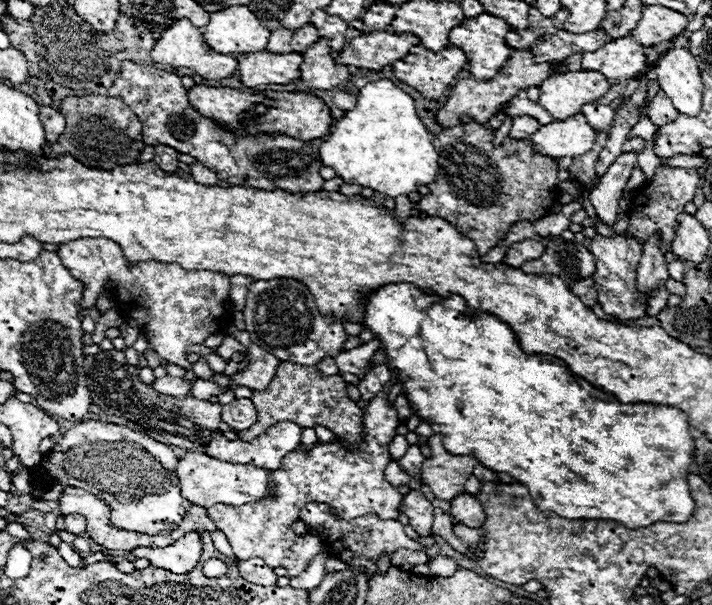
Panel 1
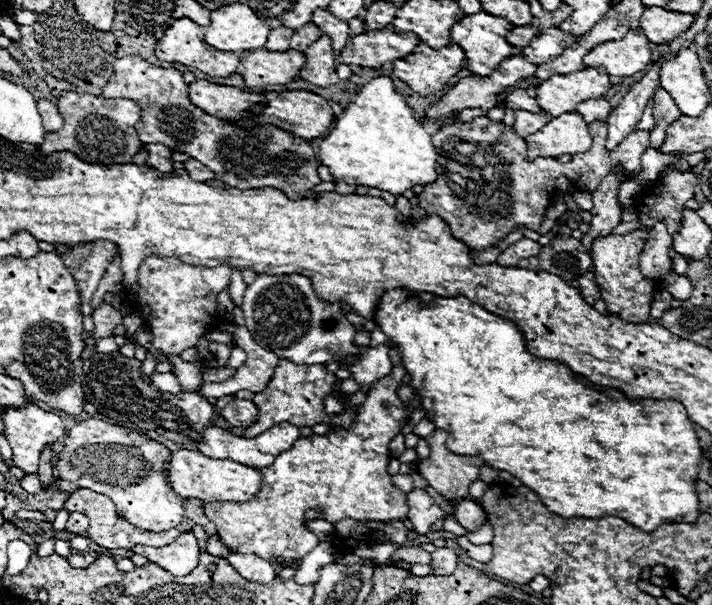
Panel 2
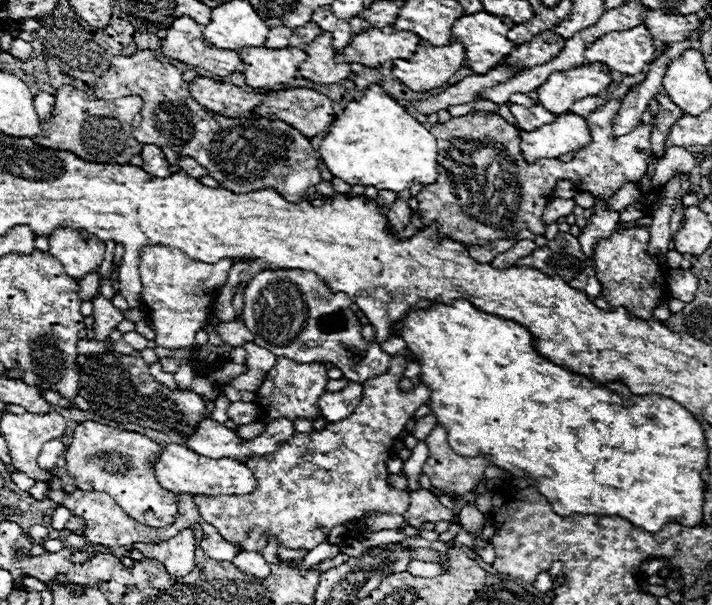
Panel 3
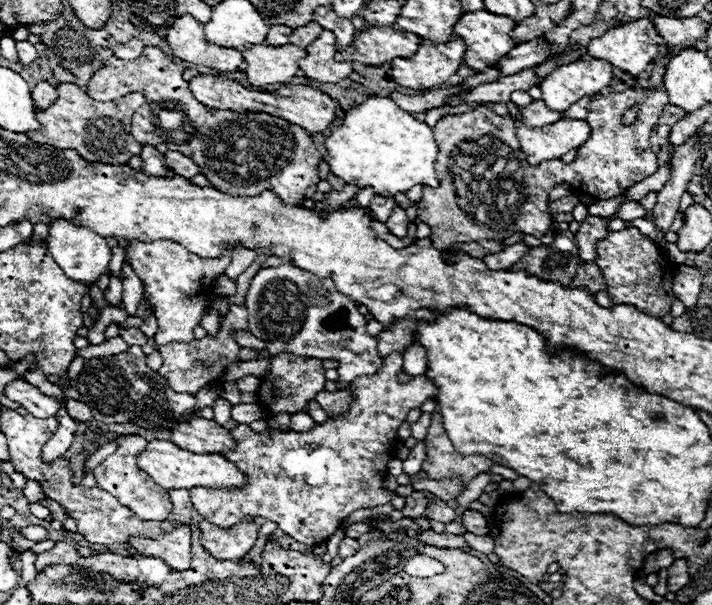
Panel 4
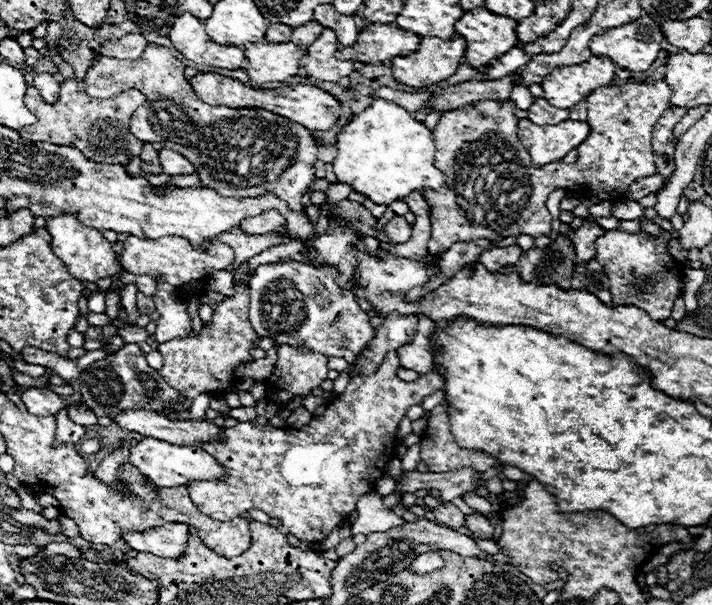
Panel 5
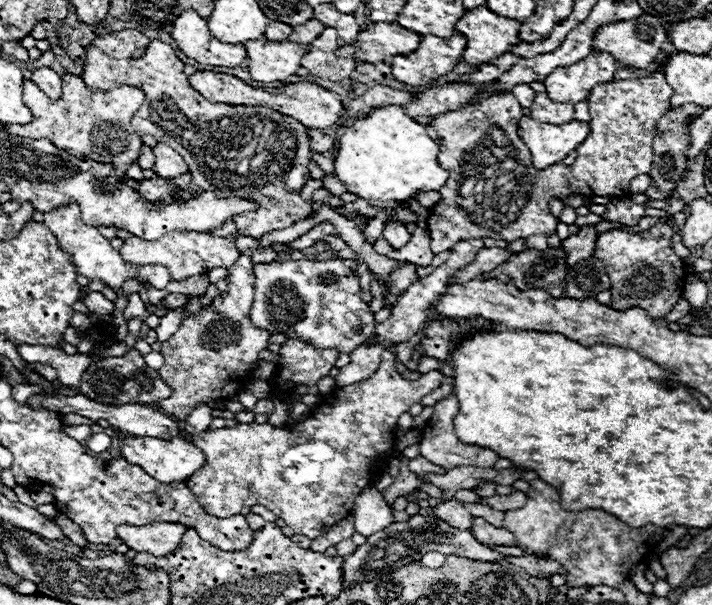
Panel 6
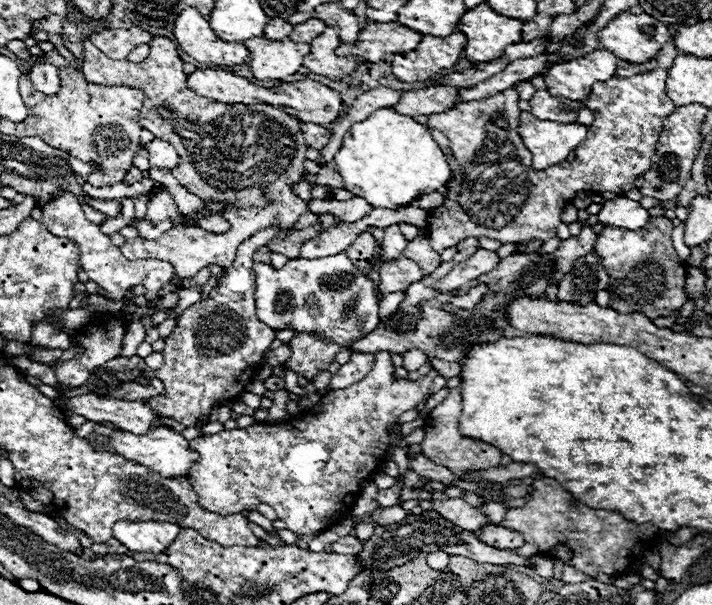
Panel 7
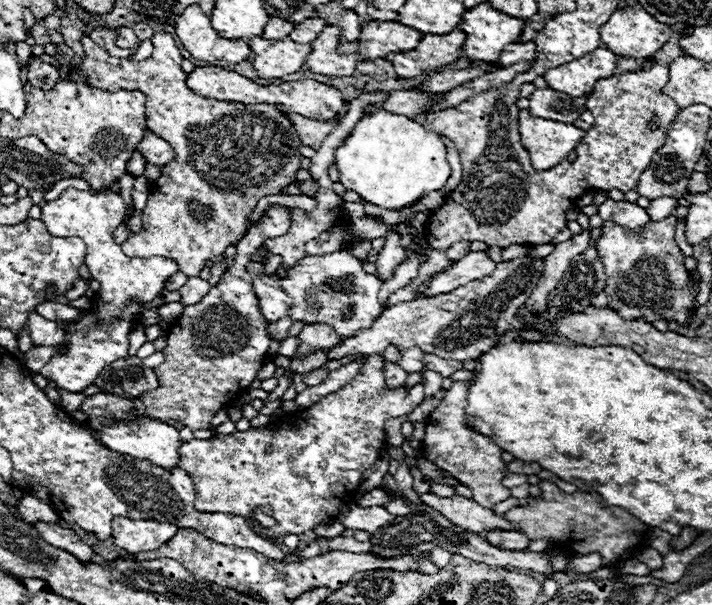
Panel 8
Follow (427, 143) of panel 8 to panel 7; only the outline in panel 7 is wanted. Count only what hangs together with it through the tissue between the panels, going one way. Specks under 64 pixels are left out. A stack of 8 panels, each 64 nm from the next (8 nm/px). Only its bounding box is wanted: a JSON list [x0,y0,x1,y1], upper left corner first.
[334,108,450,210]

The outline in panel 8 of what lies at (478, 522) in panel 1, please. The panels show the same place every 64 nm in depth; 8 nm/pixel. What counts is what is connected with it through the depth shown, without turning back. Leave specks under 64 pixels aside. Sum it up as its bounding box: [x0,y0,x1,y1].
[484,532,530,550]

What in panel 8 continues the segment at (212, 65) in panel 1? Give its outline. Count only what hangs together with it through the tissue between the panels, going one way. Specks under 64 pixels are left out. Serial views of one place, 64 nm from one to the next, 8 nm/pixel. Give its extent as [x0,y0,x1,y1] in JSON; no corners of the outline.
[174,4,252,64]

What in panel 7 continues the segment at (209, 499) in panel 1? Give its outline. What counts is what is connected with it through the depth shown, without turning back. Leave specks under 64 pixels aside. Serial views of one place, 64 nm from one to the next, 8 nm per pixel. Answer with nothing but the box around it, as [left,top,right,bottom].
[108,426,196,476]

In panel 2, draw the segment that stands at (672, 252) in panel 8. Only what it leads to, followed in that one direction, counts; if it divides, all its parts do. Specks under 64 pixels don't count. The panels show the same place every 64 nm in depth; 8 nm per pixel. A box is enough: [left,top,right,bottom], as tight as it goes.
[592,230,658,322]

